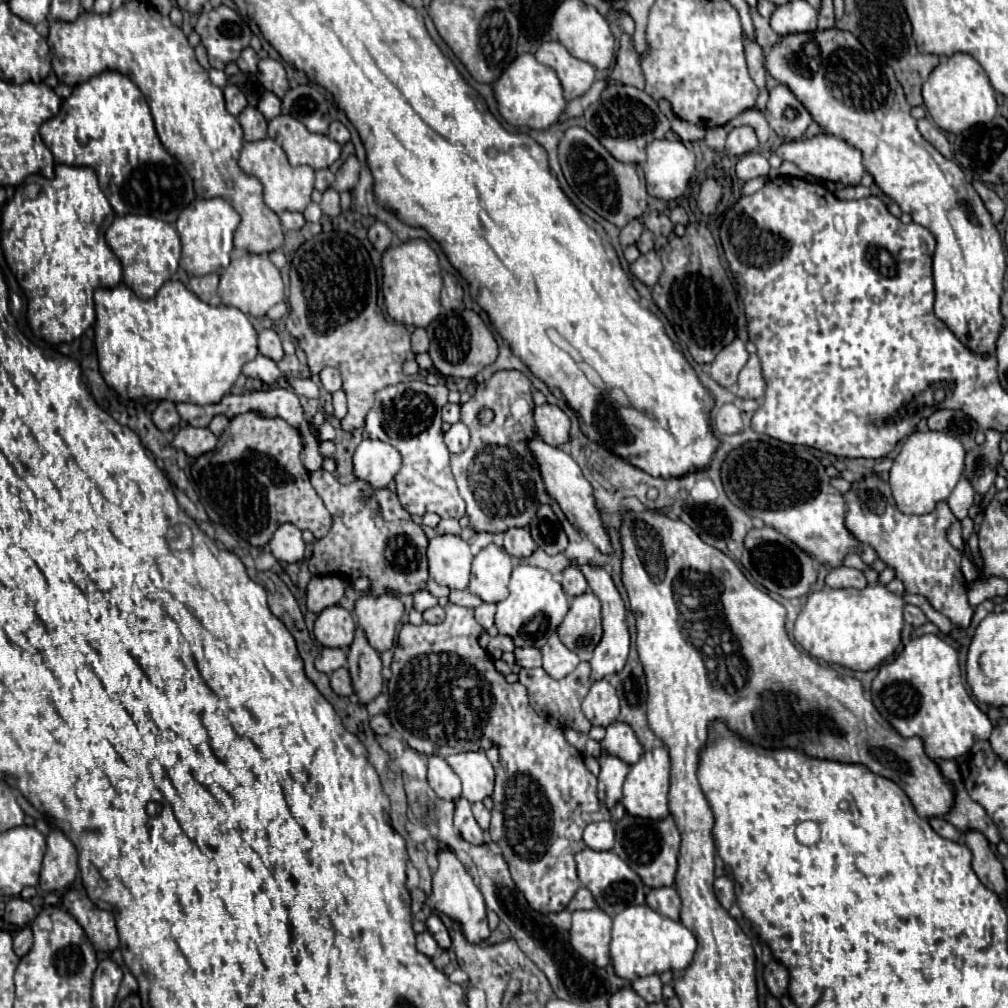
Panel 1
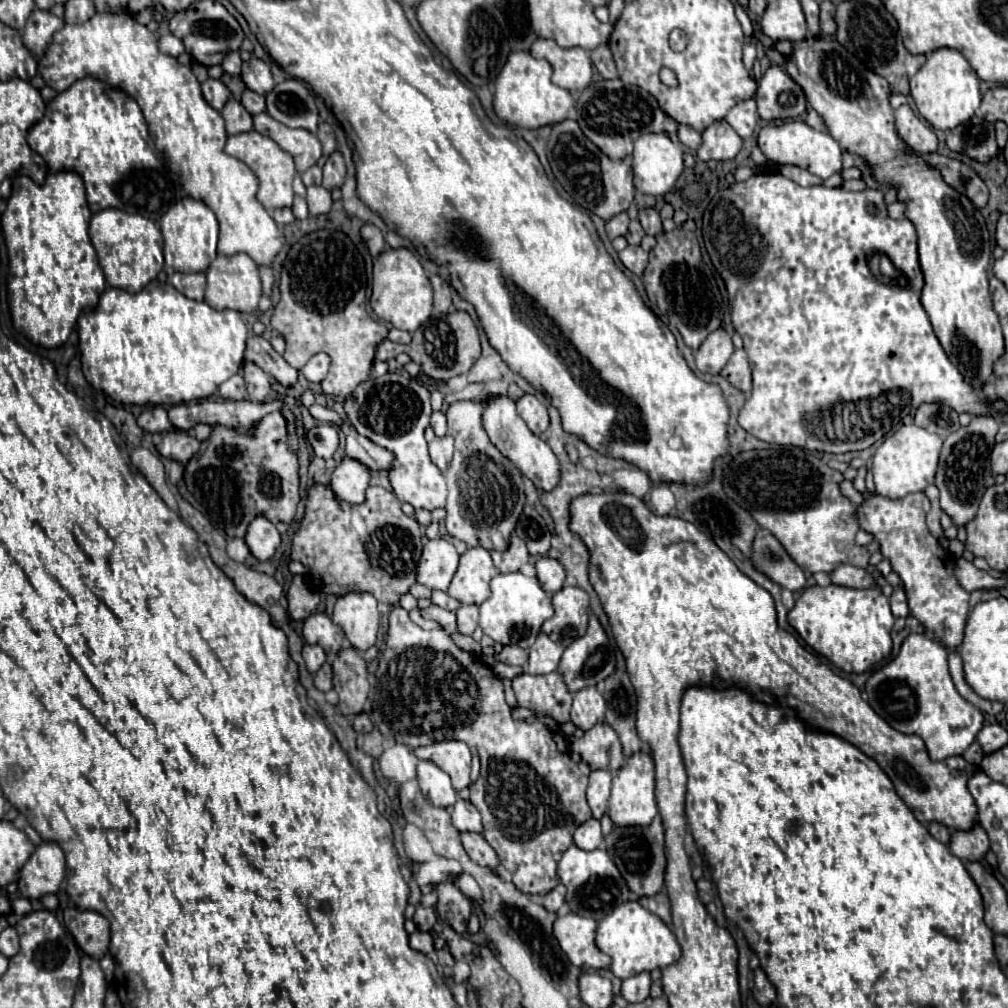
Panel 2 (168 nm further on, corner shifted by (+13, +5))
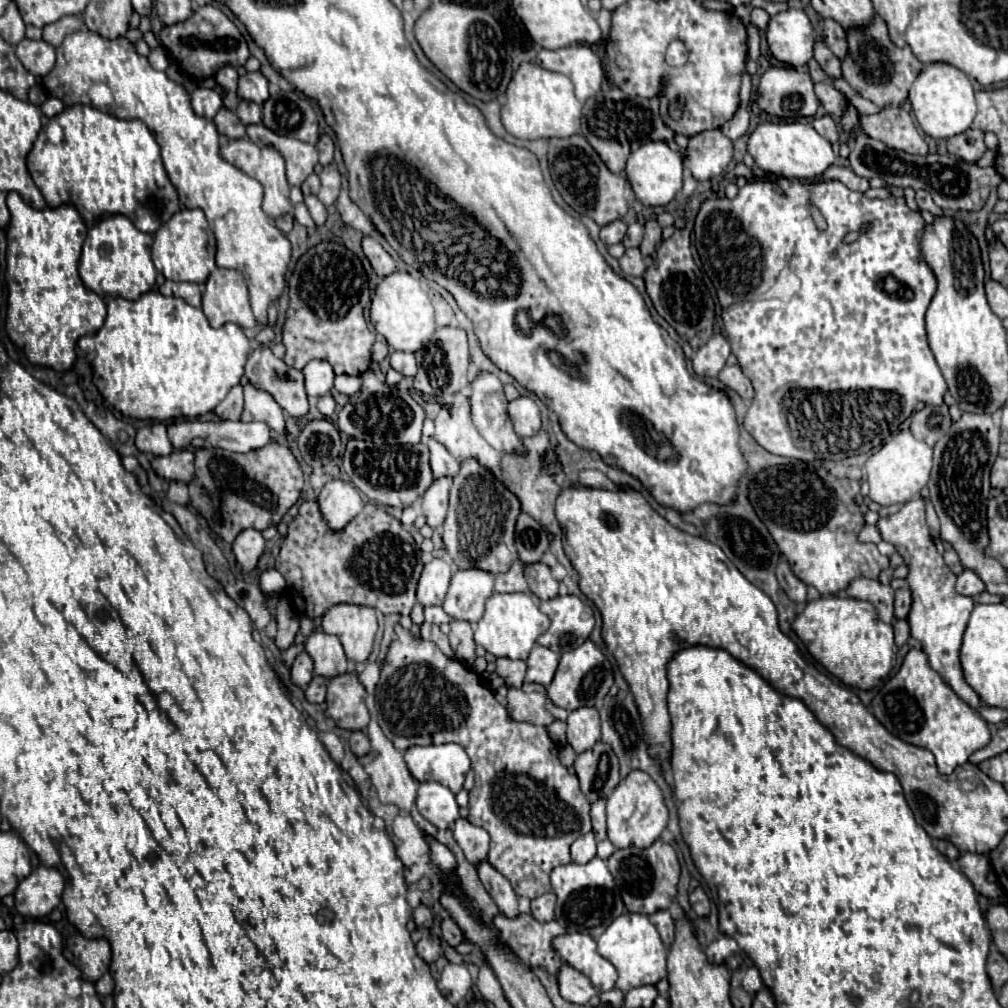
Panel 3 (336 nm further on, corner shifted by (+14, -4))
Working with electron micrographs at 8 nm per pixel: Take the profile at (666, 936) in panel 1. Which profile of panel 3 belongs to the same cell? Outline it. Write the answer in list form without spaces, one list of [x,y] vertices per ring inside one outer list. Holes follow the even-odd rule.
[[[626,912],[626,914],[618,916],[606,928],[606,932],[598,938],[598,954],[614,964],[614,968],[618,972],[616,988],[620,988],[622,992],[628,992],[630,988],[636,988],[636,986],[656,984],[662,978],[666,978],[668,950],[662,944],[658,930],[654,928],[654,924],[650,924],[648,916],[644,916],[644,914]]]

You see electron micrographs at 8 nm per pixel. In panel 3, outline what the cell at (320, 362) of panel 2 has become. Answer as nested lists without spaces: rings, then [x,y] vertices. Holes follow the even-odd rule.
[[[312,360],[304,366],[306,378],[306,394],[308,396],[324,396],[334,386],[334,372],[326,360]]]

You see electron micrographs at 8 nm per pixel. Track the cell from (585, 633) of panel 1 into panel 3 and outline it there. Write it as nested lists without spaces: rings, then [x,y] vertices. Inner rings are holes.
[[[556,596],[540,604],[550,618],[550,628],[538,638],[538,644],[564,654],[584,644],[594,628],[594,612],[578,596]]]

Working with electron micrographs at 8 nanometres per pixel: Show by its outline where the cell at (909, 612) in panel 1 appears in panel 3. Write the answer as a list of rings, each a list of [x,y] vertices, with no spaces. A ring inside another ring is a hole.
[[[900,588],[896,590],[896,600],[894,600],[894,618],[896,620],[904,620],[910,612],[912,606],[912,596],[908,588]]]

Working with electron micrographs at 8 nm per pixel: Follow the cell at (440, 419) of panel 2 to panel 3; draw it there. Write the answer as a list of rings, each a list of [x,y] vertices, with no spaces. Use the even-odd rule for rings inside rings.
[[[428,438],[430,446],[430,466],[434,476],[454,476],[460,470],[460,462],[446,450],[444,444],[440,444],[436,438]]]

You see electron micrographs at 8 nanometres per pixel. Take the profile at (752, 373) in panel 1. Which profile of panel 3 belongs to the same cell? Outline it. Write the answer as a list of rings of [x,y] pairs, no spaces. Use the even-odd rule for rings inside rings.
[[[738,364],[734,366],[724,366],[720,376],[718,376],[720,382],[724,382],[728,388],[732,388],[734,392],[738,392],[742,396],[742,400],[750,402],[754,398],[754,390],[752,390],[752,384],[750,380],[744,376],[744,372],[740,370]]]

